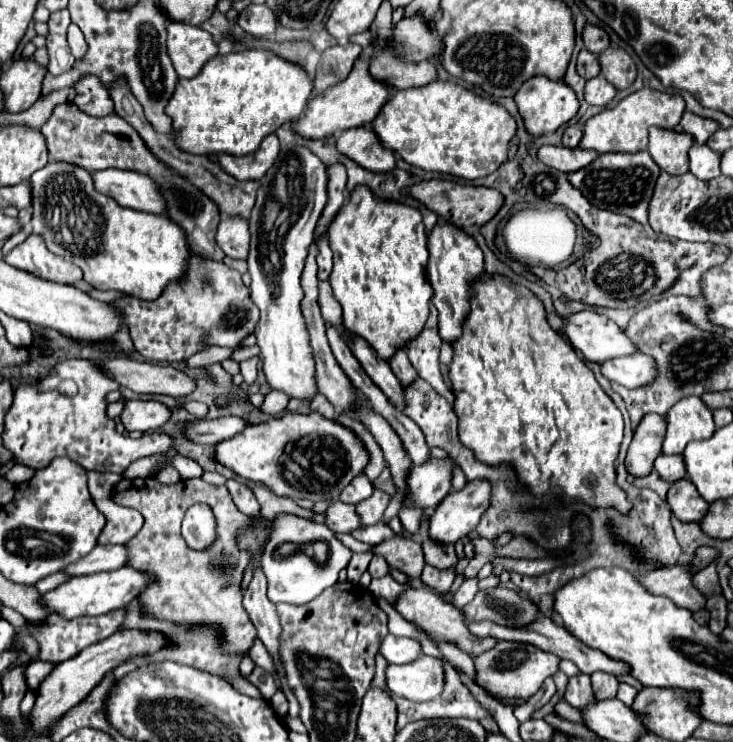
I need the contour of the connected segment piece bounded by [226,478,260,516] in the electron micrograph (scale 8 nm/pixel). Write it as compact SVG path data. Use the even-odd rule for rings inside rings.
M230 478L230 480L226 482L226 486L228 486L228 490L230 490L232 498L234 498L234 504L238 506L240 512L244 512L244 514L248 514L248 516L260 514L260 506L258 506L258 502L256 502L252 490L250 490L244 482Z

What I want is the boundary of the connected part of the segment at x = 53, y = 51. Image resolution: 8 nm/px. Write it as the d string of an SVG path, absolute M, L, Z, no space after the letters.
M56 10L50 14L48 20L48 36L46 36L46 50L48 50L48 74L62 74L72 70L74 66L74 56L68 50L66 42L66 28L70 24L70 14L68 10Z

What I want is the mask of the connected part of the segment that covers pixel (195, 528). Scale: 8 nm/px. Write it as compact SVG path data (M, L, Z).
M194 504L182 522L182 536L192 550L206 552L216 542L216 516L210 506Z

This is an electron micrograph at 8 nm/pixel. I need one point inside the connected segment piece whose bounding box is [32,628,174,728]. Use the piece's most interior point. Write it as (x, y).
(70, 682)

